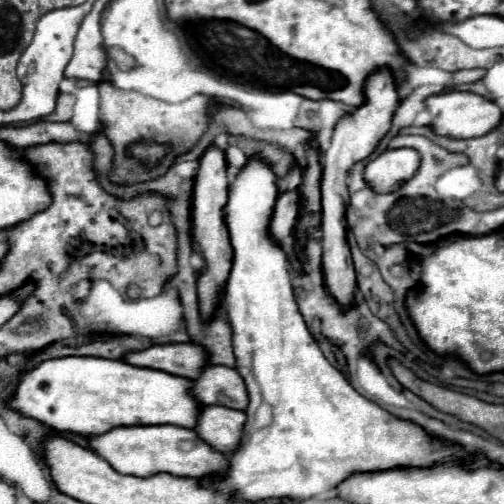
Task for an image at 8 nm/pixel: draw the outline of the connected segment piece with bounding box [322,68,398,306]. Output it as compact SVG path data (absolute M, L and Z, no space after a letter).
M380 68L366 80L366 102L360 108L356 108L356 112L346 114L336 122L332 144L322 158L322 232L324 232L322 272L330 294L342 306L348 306L354 300L354 290L356 290L356 272L354 272L350 246L346 240L346 232L348 232L346 208L350 204L346 178L356 162L368 158L378 148L380 140L390 130L390 120L396 106L398 106L398 86L392 78L392 72L388 68Z

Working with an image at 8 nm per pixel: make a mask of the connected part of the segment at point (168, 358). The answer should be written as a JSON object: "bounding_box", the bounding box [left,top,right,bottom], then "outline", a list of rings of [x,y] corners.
{"bounding_box":[124,344,206,380],"outline":[[[156,344],[144,352],[132,352],[124,356],[124,362],[134,366],[156,368],[168,374],[184,376],[194,380],[198,376],[198,368],[206,368],[206,356],[202,356],[202,348],[194,348],[194,344]]]}

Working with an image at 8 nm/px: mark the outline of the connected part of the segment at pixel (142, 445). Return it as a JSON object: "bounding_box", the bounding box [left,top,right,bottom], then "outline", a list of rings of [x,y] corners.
{"bounding_box":[88,426,226,476],"outline":[[[120,426],[102,436],[90,436],[88,442],[90,448],[110,462],[116,472],[130,476],[154,476],[154,472],[170,472],[172,476],[206,476],[206,472],[218,472],[218,468],[226,464],[226,456],[222,452],[214,452],[210,444],[202,444],[202,440],[194,436],[194,430],[182,426]]]}

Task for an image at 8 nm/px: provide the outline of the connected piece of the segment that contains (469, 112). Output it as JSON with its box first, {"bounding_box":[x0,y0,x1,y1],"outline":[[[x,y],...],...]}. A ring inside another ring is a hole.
{"bounding_box":[426,92,502,138],"outline":[[[444,92],[438,96],[430,96],[426,100],[426,108],[430,110],[434,122],[430,124],[430,128],[436,134],[446,134],[452,138],[476,138],[476,136],[484,136],[490,130],[496,130],[502,122],[502,110],[498,108],[498,104],[490,104],[488,98],[474,94],[474,92]]]}

